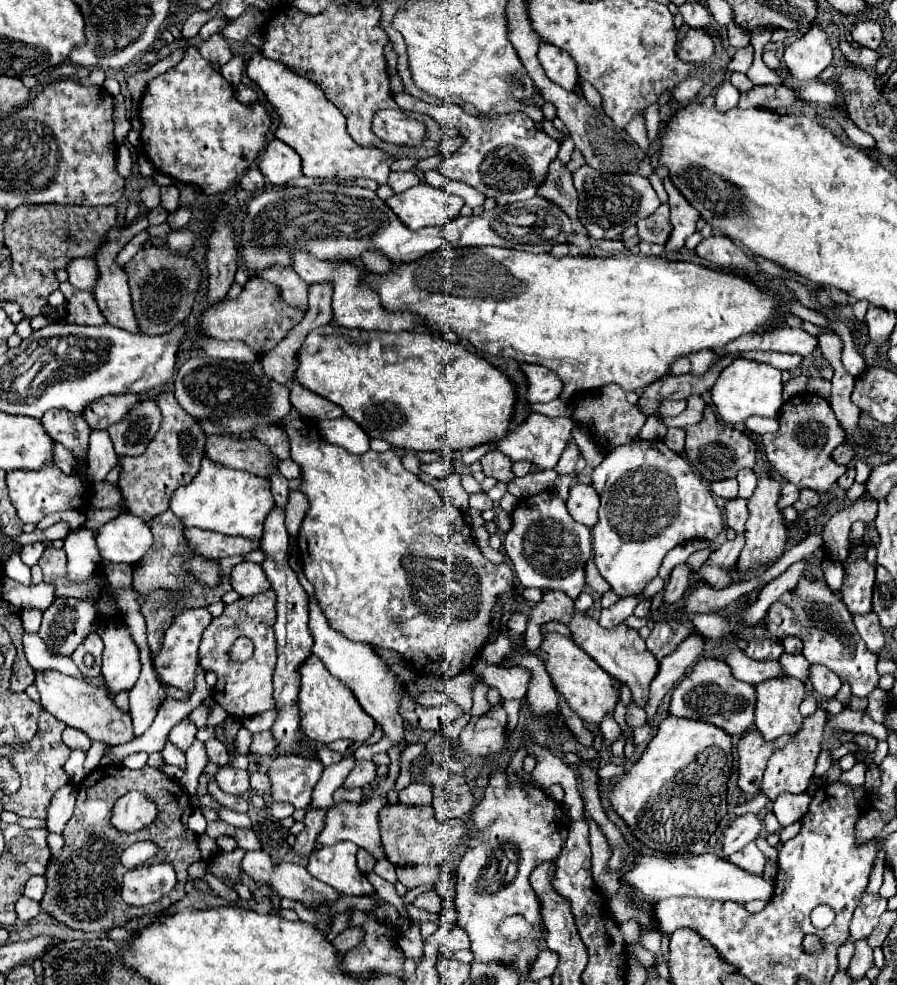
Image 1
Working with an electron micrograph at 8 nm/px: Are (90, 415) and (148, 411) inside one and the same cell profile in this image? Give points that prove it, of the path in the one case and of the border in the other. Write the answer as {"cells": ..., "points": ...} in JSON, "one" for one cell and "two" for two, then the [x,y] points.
{"cells":"two","points":[[108,430],[112,425],[126,417],[137,404],[141,404],[144,396]]}

